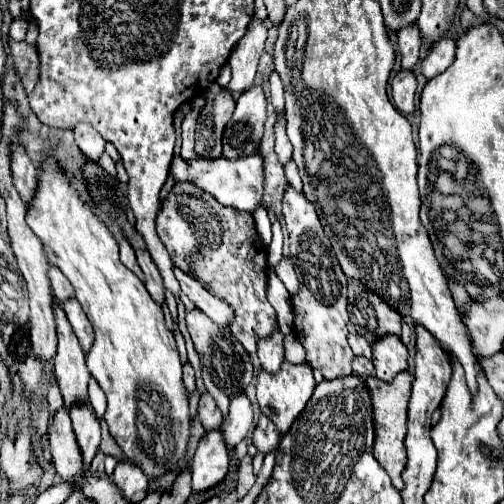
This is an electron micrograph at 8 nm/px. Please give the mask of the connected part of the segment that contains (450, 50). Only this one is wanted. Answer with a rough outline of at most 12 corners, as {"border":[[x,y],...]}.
{"border":[[442,39],[422,61],[422,75],[434,79],[452,65],[456,41]]}

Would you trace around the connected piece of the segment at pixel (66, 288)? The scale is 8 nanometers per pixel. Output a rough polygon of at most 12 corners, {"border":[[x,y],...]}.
{"border":[[50,267],[54,295],[60,303],[74,297],[74,291],[58,267]]}

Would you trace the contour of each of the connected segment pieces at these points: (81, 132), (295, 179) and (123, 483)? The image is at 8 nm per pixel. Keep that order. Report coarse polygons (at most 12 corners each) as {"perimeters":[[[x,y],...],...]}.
{"perimeters":[[[88,123],[74,127],[80,151],[98,161],[104,153],[102,135]],[[292,159],[286,163],[286,179],[298,191],[302,191],[302,181],[298,167]],[[120,461],[112,481],[124,497],[140,503],[148,477],[134,463]]]}

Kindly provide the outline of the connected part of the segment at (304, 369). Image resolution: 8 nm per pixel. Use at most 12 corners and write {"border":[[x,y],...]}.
{"border":[[306,363],[262,371],[256,387],[262,413],[282,435],[302,413],[314,377]]}

